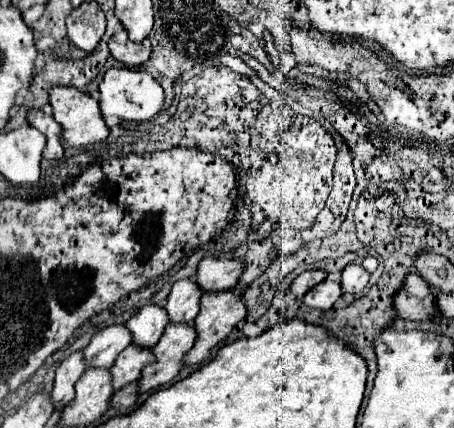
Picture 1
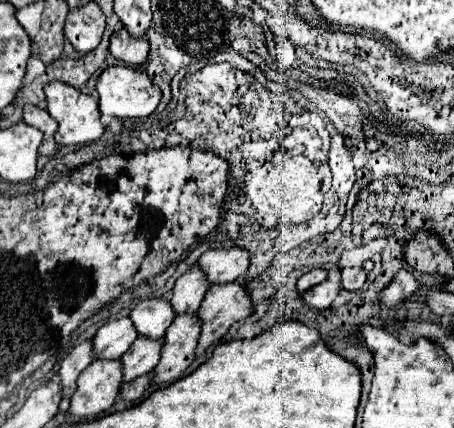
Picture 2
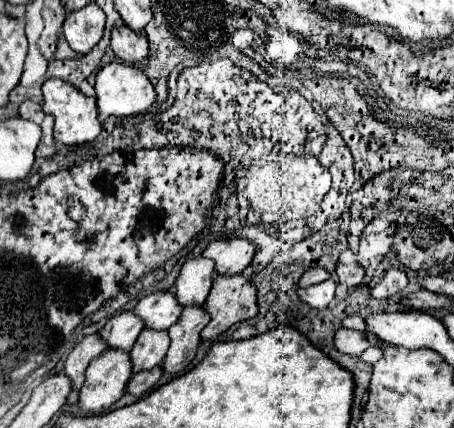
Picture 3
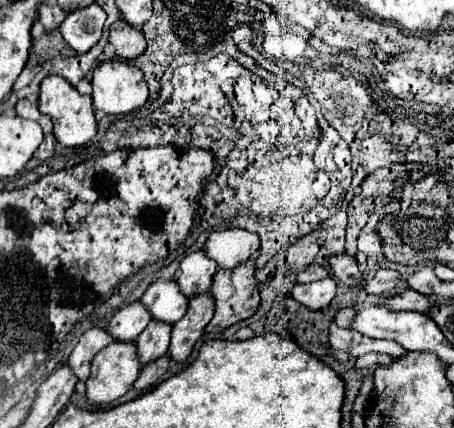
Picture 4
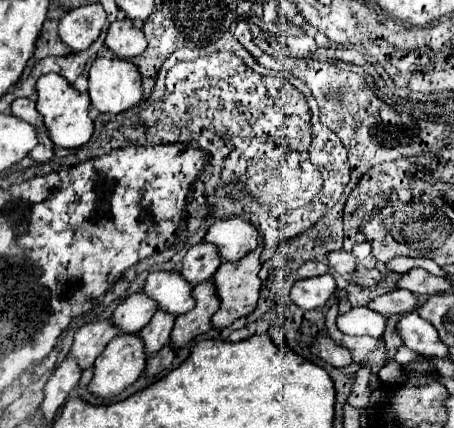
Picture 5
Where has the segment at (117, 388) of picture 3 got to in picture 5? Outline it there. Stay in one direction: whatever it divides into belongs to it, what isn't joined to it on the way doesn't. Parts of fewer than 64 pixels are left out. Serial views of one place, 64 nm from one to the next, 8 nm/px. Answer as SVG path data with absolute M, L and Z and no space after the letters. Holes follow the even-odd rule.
M118 334L96 358L90 392L112 398L130 386L146 368L144 342L140 334Z

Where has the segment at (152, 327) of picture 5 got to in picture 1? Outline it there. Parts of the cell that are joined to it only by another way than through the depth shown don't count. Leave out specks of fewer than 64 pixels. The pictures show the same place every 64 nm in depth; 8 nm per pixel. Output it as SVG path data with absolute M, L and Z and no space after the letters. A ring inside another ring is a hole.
M130 344L114 362L114 366L110 368L114 380L112 386L114 390L134 382L140 378L140 372L154 362L154 354L152 348L136 348L136 344Z

